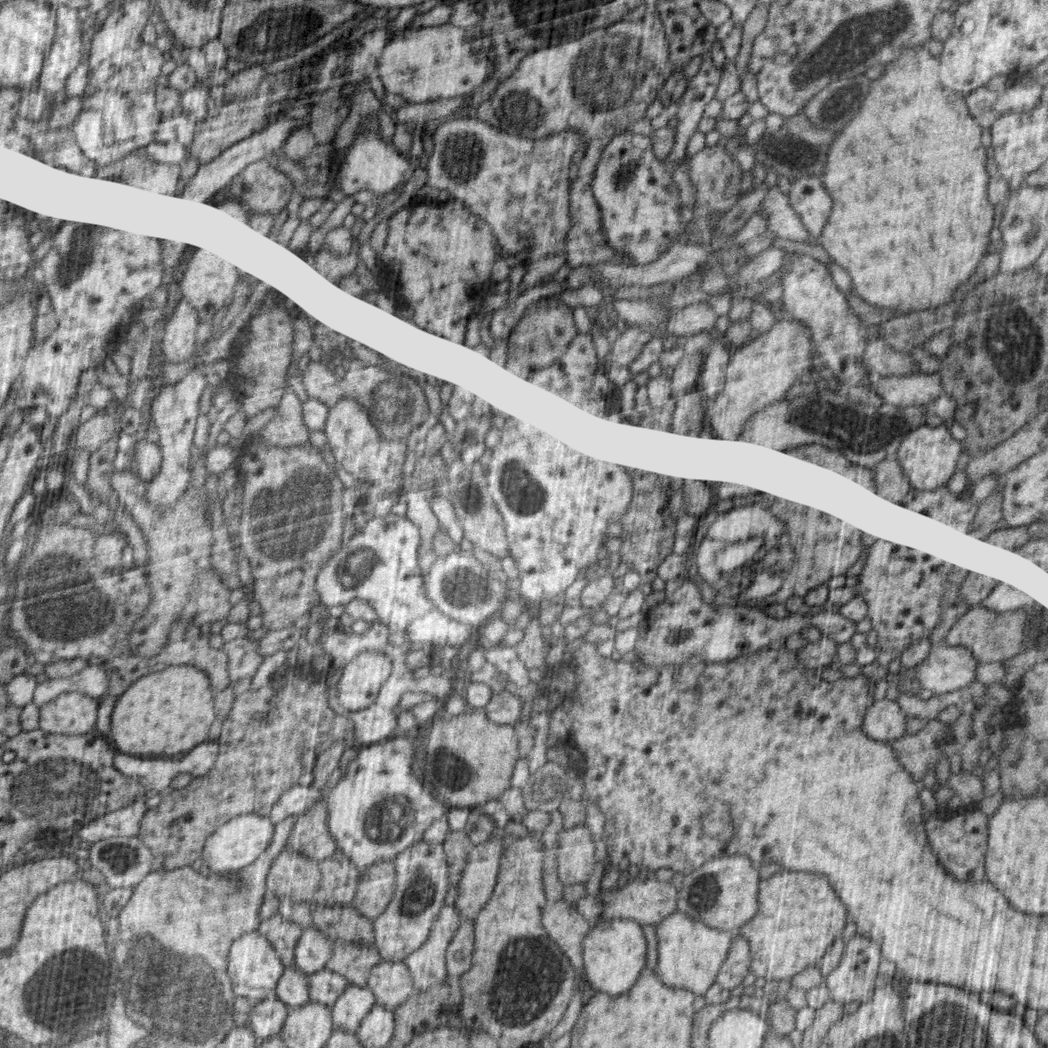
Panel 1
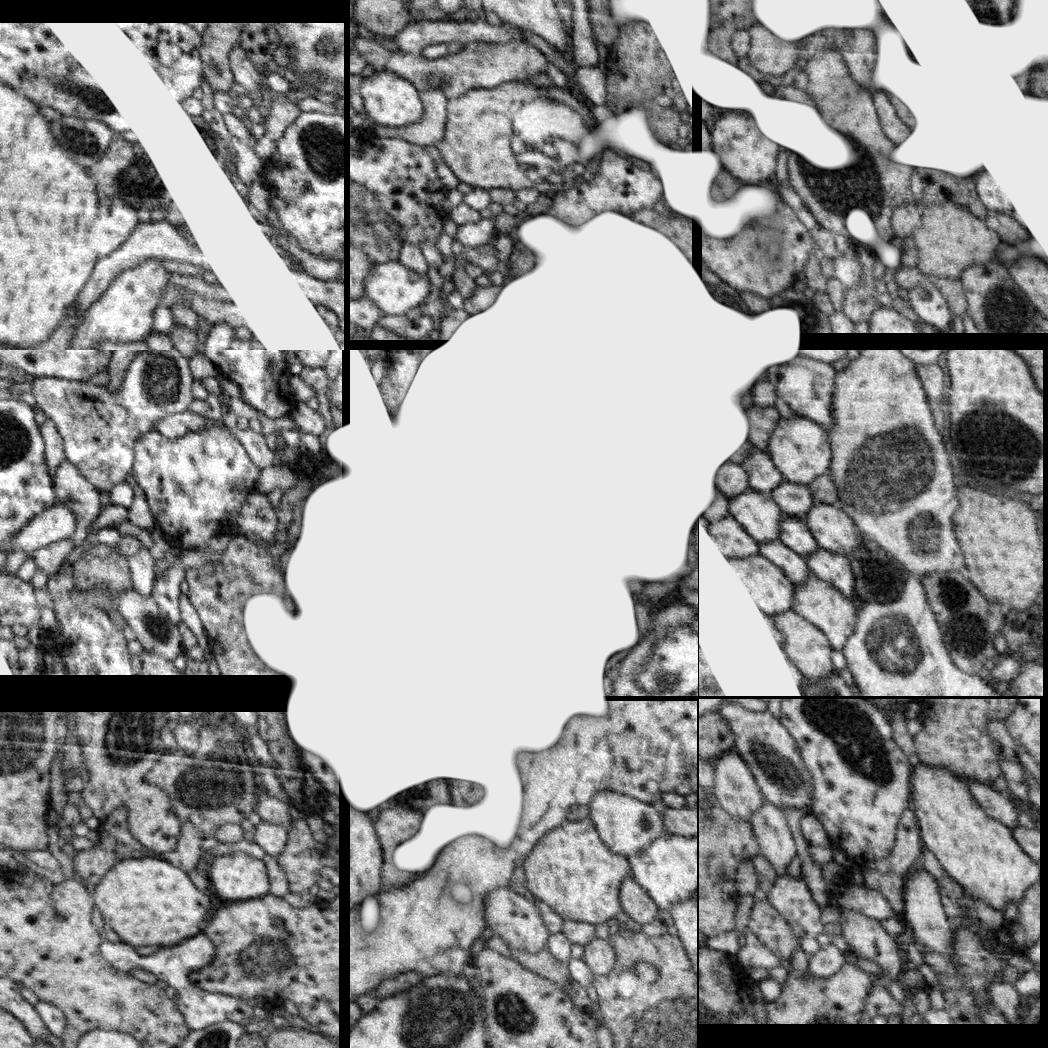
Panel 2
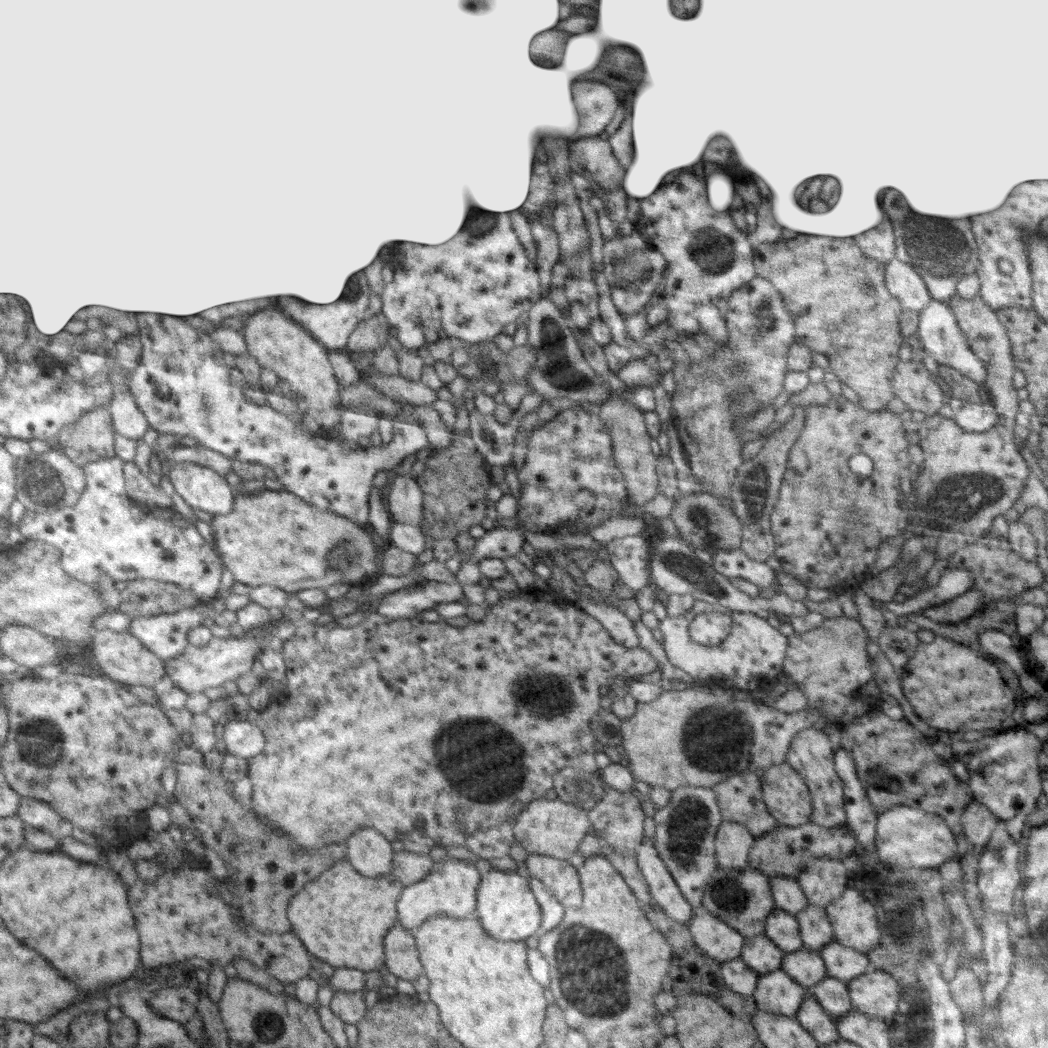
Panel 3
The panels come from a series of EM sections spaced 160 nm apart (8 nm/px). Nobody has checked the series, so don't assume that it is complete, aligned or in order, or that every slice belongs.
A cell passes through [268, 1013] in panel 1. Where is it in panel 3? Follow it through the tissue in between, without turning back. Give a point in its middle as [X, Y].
[843, 964]

